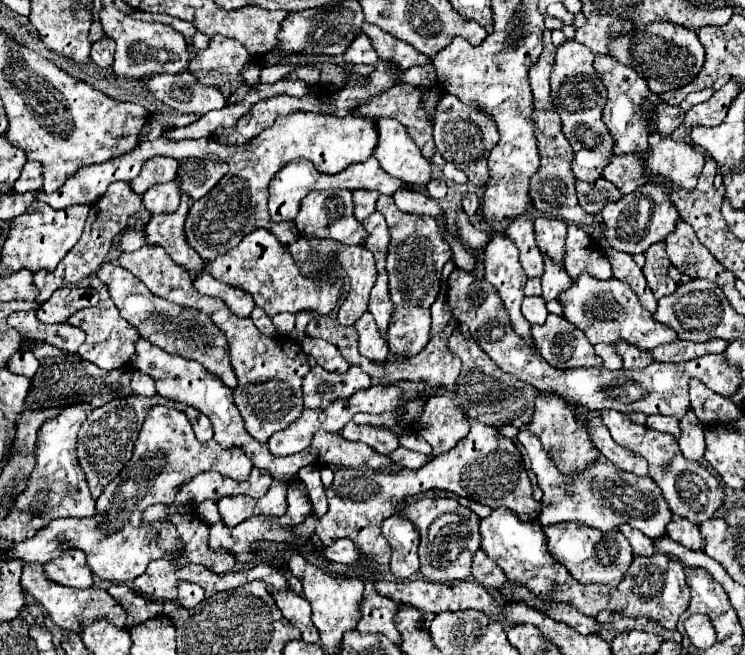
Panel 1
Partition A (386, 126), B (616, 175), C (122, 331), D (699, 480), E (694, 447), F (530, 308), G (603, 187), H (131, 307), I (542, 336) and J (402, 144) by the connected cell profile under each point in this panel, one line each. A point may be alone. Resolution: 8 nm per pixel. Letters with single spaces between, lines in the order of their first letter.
A J
B
C
D
E
F
G
H
I

